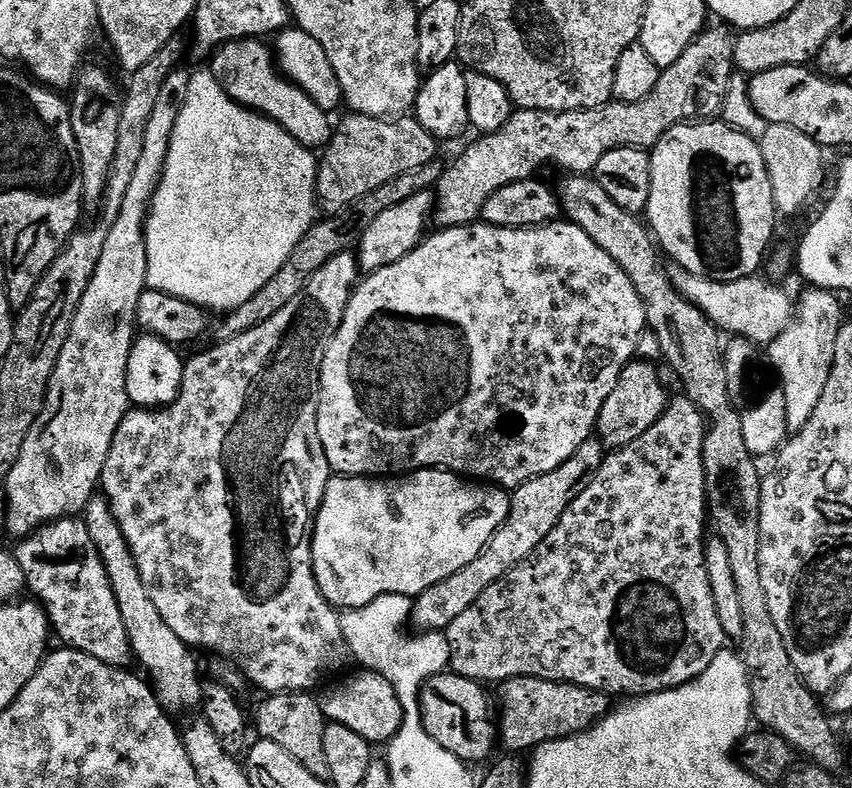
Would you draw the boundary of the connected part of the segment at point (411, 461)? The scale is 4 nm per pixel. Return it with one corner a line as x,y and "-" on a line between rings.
477,222
465,228
445,228
435,234
406,254
406,258
361,279
353,291
346,314
334,338
328,341
326,358
320,367
318,438
322,438
329,469
341,476
395,478
419,472
421,468
439,468
476,482
514,490
519,484
530,482
530,478
558,470
582,442
593,439
602,402
618,386
624,367
633,363
638,342
648,328
644,303
626,270
586,230
571,222
553,222
538,228
499,228

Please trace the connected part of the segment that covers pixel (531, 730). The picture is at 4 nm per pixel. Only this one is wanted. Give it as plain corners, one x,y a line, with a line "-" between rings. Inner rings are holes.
523,676
503,681
499,688
498,740
512,754
528,754
546,742
582,734
603,720
610,711
607,692
590,690
577,684

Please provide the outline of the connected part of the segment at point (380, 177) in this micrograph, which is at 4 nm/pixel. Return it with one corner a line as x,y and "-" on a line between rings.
348,114
341,124
335,125
332,141
323,148
318,160
316,198
319,207
328,214
341,212
347,204
353,204
358,198
370,194
370,190
378,190
378,186
386,186
386,182
394,182
394,178
402,174
433,163
437,159
436,147
438,147
436,137
430,134
430,130
426,130
426,126
418,123
415,115
405,114
395,118
385,118

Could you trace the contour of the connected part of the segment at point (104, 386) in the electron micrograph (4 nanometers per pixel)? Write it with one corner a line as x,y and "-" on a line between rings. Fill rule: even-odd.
177,68
169,74
157,97
157,103
145,131
143,151
133,179
124,195
120,214
106,234
106,246
102,246
102,258
98,258
98,266
94,266
94,278
90,278
86,286
86,294
82,294
82,302
74,314
70,334
62,346
62,354
54,366
54,374
48,383
48,393
42,410
30,434
26,434
26,442
22,442
22,454
18,454
18,462
14,462
14,470
10,470
8,475
6,532
7,535
16,536
15,538
26,537
31,532
37,532
42,526
53,524
56,520
76,518
83,513
90,498
97,495
100,475
106,466
106,458
110,454
114,434
118,434
118,426
130,411
130,401
126,390
128,356
138,336
136,323
138,298
142,298
145,288
148,287
144,223
148,221
152,198
164,176
174,126
177,125
182,106
185,105
186,98
189,96
192,75
189,69
184,69

